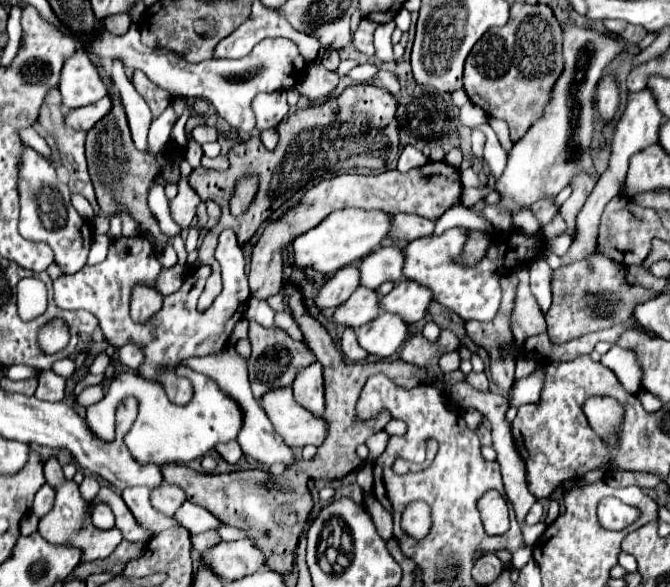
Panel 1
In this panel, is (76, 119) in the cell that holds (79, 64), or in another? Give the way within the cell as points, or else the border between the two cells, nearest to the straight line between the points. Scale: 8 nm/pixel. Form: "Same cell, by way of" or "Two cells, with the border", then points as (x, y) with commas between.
Two cells, with the border (71, 109), (82, 108), (83, 106), (94, 104), (95, 102), (98, 102), (101, 98), (104, 98), (106, 95), (108, 95)

